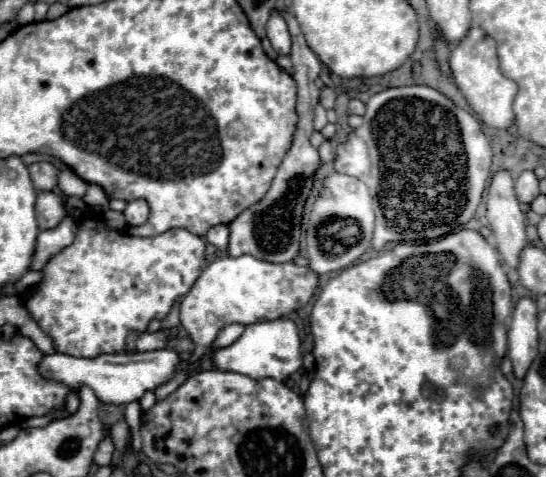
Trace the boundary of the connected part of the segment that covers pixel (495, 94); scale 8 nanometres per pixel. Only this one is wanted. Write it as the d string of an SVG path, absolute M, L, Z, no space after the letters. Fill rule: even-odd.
M471 26L467 36L451 46L449 66L453 74L453 82L463 92L471 108L477 112L477 116L493 128L507 128L513 124L513 98L517 94L517 84L501 74L499 70L499 58L497 58L497 46L495 40L485 36L485 32L477 26Z

